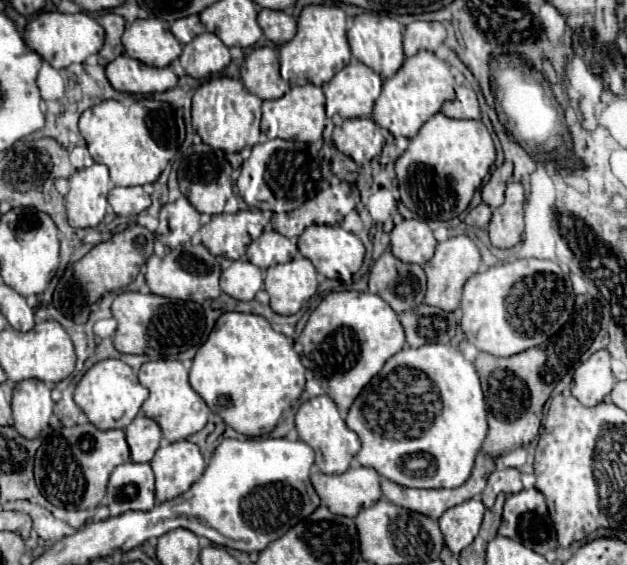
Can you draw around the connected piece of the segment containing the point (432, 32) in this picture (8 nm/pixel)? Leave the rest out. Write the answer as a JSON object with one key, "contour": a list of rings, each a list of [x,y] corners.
{"contour":[[[412,22],[404,30],[404,54],[412,56],[418,50],[434,52],[446,38],[446,28],[440,22]]]}

